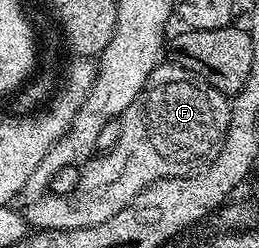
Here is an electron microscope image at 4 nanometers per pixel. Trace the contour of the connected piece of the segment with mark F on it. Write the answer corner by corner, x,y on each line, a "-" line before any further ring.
175,62
159,63
149,74
144,88
140,90
132,104
123,110
121,134
112,149
103,151
81,167
81,180
76,189
68,194
43,194
29,203
24,210
27,223
36,230
75,230
94,227
104,223
126,208
131,200
156,180
189,177
209,165
222,150
226,142
227,130
233,118
233,107
229,97
208,85
202,78
188,72

